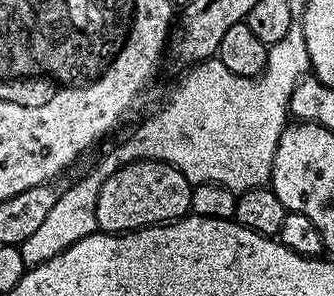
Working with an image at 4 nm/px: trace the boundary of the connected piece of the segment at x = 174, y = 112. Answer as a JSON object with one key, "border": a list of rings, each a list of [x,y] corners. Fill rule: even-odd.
{"border":[[[294,26],[279,38],[279,42],[268,45],[269,53],[265,68],[258,76],[240,76],[231,74],[227,66],[216,58],[194,63],[193,68],[181,80],[181,85],[173,92],[173,97],[158,110],[154,116],[149,116],[122,144],[117,144],[86,176],[81,176],[66,192],[58,195],[55,206],[47,213],[47,218],[20,244],[23,262],[27,266],[42,264],[55,254],[63,254],[67,246],[75,246],[79,238],[87,238],[92,232],[98,231],[97,226],[97,199],[103,182],[115,174],[125,164],[132,164],[134,160],[162,160],[169,164],[191,185],[213,184],[227,191],[238,194],[260,188],[269,184],[269,175],[273,169],[275,146],[281,137],[282,130],[287,127],[289,115],[289,99],[295,86],[310,71],[307,42],[303,38],[300,26]]]}

